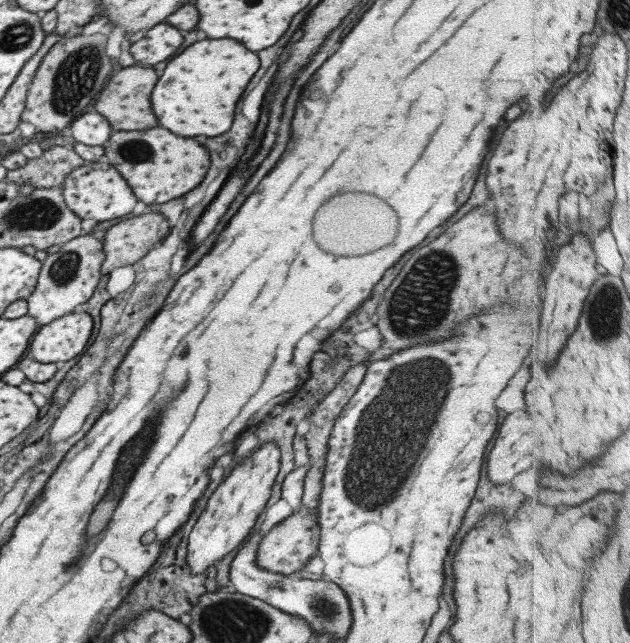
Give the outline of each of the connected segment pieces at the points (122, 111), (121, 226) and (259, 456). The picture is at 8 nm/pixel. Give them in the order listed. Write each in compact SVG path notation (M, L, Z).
M130 66L116 72L110 82L104 84L98 100L96 100L96 112L100 112L114 130L138 130L138 128L152 128L158 124L152 108L150 108L150 92L156 84L158 76L154 68L142 68L142 66Z
M155 211L118 221L118 224L111 226L102 234L105 259L101 266L101 274L108 276L114 269L137 263L169 234L169 230L170 222L168 218Z
M266 442L248 457L231 462L228 475L206 499L206 508L190 531L186 560L191 574L202 574L214 562L219 562L238 545L244 544L244 538L248 539L258 516L266 508L280 465L281 450L275 442Z

